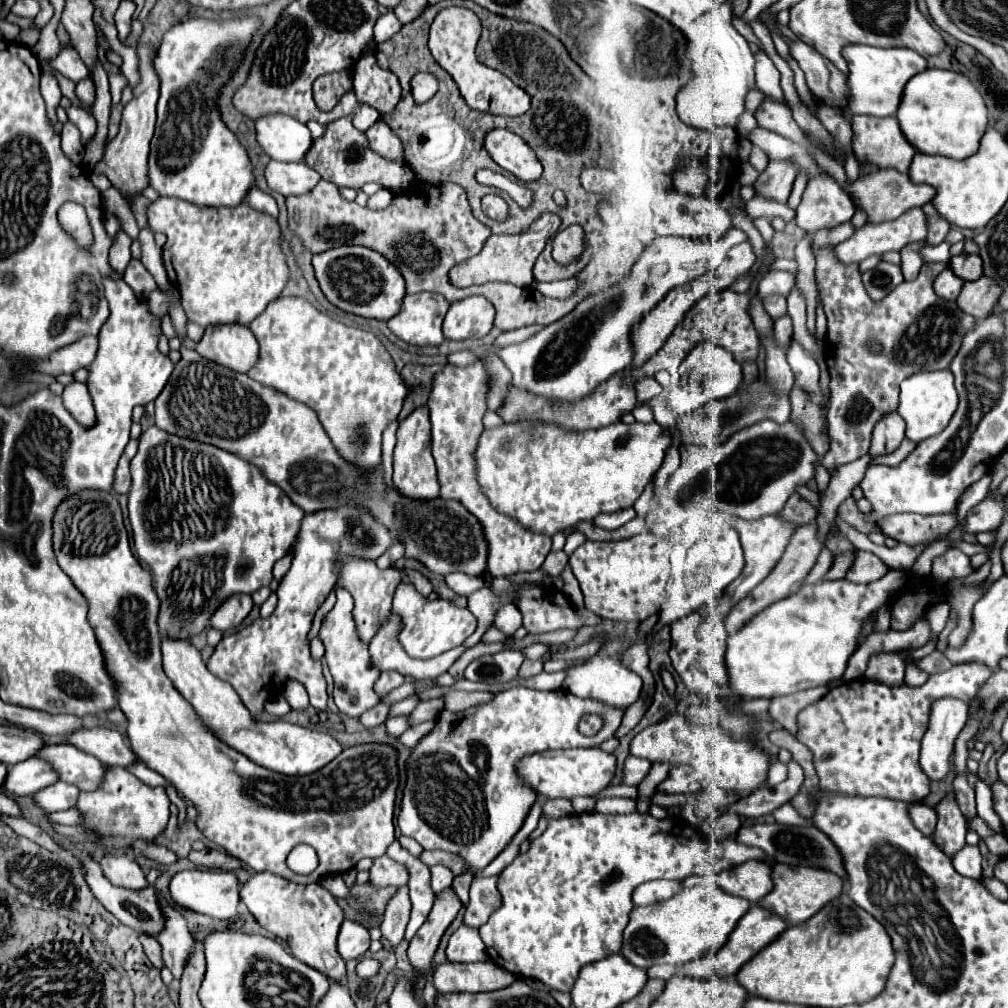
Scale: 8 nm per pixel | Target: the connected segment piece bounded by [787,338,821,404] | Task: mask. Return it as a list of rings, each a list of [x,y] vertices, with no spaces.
[[[791,338],[787,346],[787,362],[795,374],[795,384],[801,386],[803,390],[811,392],[813,402],[821,402],[821,392],[819,392],[819,366],[813,360],[813,356],[795,340]]]

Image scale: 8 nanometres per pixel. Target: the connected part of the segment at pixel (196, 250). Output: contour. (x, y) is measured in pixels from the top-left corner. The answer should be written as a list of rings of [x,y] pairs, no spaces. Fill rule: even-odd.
[[[157,198],[147,208],[147,224],[153,232],[163,232],[167,242],[163,246],[163,262],[173,286],[179,290],[183,308],[189,322],[199,324],[203,330],[219,324],[243,324],[249,326],[267,304],[275,300],[285,282],[287,266],[279,248],[279,226],[275,218],[251,210],[247,204],[235,208],[199,208],[177,198]]]

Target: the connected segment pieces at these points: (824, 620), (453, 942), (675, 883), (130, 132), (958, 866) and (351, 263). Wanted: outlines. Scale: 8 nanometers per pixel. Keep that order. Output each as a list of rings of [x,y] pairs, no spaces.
[[[891,570],[885,578],[873,584],[853,584],[847,580],[825,580],[819,584],[805,584],[799,592],[767,606],[755,614],[741,630],[727,638],[725,666],[729,676],[729,688],[743,698],[775,698],[795,694],[799,690],[827,686],[843,676],[849,656],[859,644],[859,632],[863,620],[879,610],[889,598],[903,586],[903,572]]]
[[[461,926],[449,940],[447,960],[453,962],[485,962],[489,960],[485,952],[485,944],[479,938],[477,930]]]
[[[653,880],[653,882],[641,884],[633,892],[633,902],[635,902],[635,906],[645,906],[651,902],[667,900],[667,898],[675,896],[679,890],[681,890],[681,880]]]
[[[137,44],[137,56],[139,56],[139,84],[133,88],[133,100],[125,104],[123,118],[121,118],[121,128],[115,136],[115,140],[107,142],[107,152],[103,162],[97,166],[99,172],[107,174],[107,178],[113,182],[115,188],[123,196],[127,194],[139,194],[147,184],[147,156],[149,156],[149,142],[153,138],[155,130],[155,108],[159,100],[159,76],[155,72],[153,60],[157,54],[157,48],[153,44]]]
[[[965,846],[955,858],[953,858],[953,866],[961,876],[967,878],[981,878],[981,854],[977,846]]]
[[[339,246],[315,254],[311,262],[325,298],[343,312],[375,320],[389,320],[399,312],[405,296],[405,282],[395,266],[391,266],[381,254],[363,246]]]

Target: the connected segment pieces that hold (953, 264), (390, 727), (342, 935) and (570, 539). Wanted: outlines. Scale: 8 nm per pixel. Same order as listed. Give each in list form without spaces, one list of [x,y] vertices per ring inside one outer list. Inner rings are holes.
[[[959,254],[953,256],[949,262],[949,268],[961,278],[961,280],[977,280],[983,274],[983,264],[979,256],[969,256],[969,254]]]
[[[403,716],[403,718],[389,718],[385,726],[387,726],[387,734],[389,736],[399,736],[399,734],[403,734],[407,730],[407,716]]]
[[[345,920],[341,924],[341,932],[339,932],[339,942],[337,942],[337,950],[343,956],[343,960],[355,960],[360,958],[370,947],[370,933],[363,924],[353,922],[353,920]]]
[[[575,530],[571,536],[567,536],[567,544],[565,544],[565,552],[567,554],[573,554],[581,544],[585,542],[585,536],[579,532],[579,530]]]

